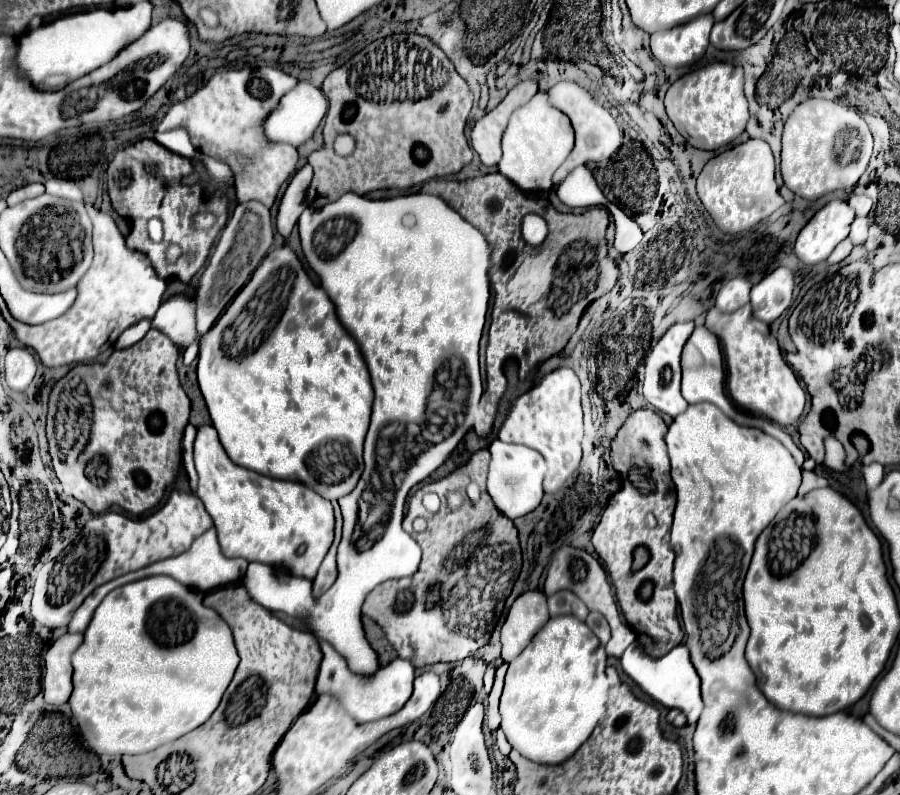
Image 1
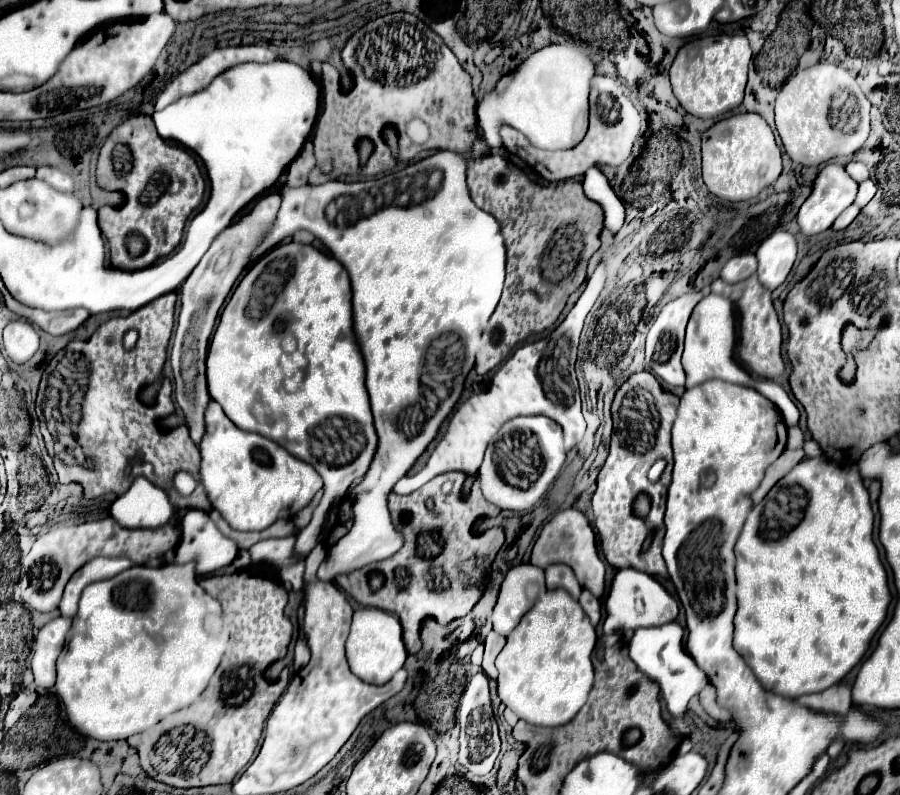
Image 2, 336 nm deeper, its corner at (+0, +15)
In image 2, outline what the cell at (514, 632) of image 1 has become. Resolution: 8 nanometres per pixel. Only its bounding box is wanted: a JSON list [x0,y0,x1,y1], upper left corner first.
[492,563,544,637]

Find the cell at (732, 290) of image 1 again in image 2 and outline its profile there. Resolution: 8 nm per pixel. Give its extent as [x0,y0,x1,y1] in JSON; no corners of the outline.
[720,253,756,283]

